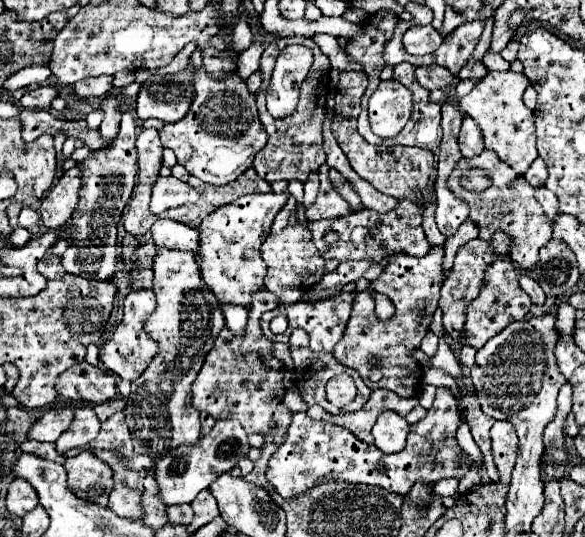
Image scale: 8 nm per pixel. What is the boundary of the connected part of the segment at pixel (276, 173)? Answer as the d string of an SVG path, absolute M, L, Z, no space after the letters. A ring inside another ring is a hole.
M307 37L279 39L279 41L265 47L265 51L261 55L261 73L263 73L263 83L261 83L261 89L257 91L257 109L259 109L261 123L263 123L265 131L269 133L269 141L257 153L257 159L253 161L253 167L257 169L257 175L261 179L265 179L267 183L273 183L273 181L301 181L301 183L305 183L309 179L309 175L315 173L319 169L319 165L325 163L325 151L321 147L321 141L323 141L321 131L323 131L323 119L325 119L325 101L327 101L327 95L329 95L329 73L331 73L329 59ZM295 43L307 45L313 51L315 61L311 65L311 71L309 71L307 79L303 81L301 99L299 99L299 105L297 105L295 113L289 115L289 117L283 117L283 119L275 119L267 113L265 93L267 93L267 87L269 87L269 81L271 81L275 59L279 57L281 49L285 49L287 45L295 45Z

